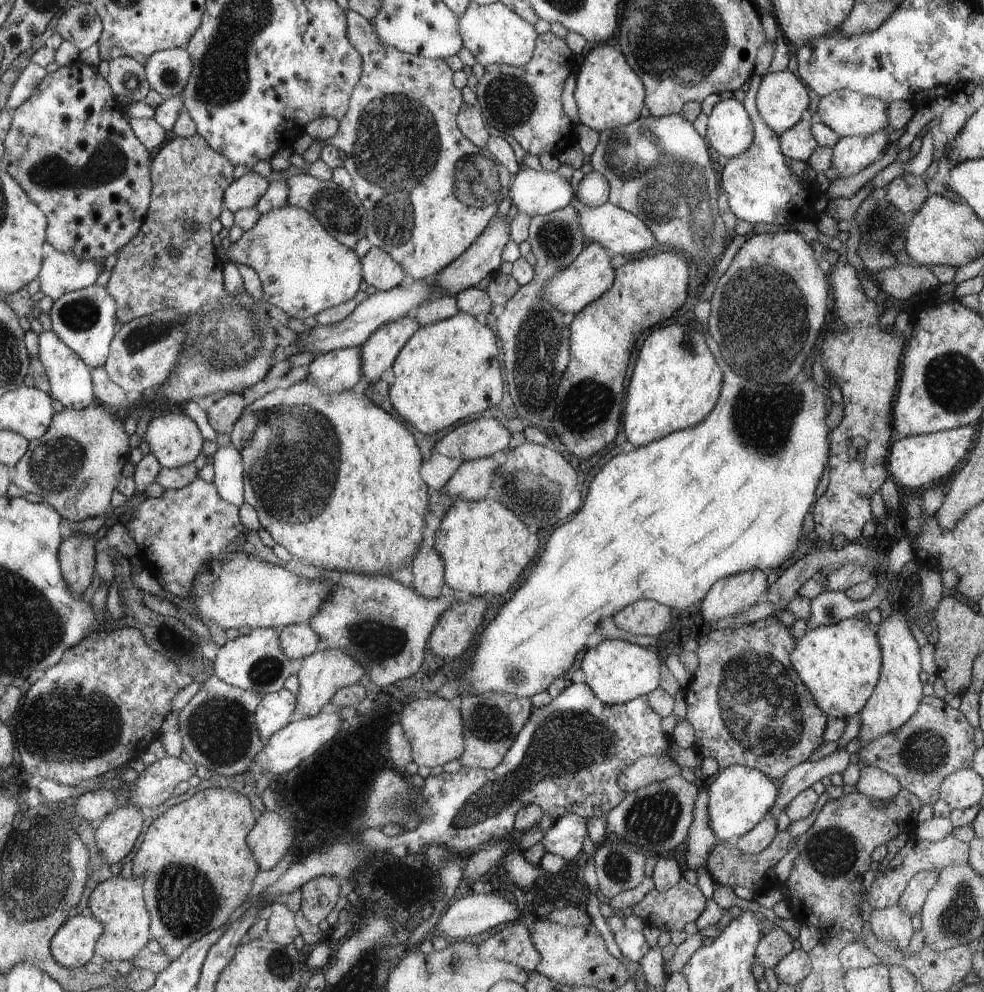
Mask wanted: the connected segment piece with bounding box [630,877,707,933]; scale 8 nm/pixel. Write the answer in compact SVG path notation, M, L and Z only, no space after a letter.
M683 877L678 884L672 886L672 889L667 892L659 892L657 889L648 892L630 912L641 918L648 927L655 927L661 932L667 931L670 933L684 930L686 924L695 922L706 908L707 899L704 894L697 886L690 884Z

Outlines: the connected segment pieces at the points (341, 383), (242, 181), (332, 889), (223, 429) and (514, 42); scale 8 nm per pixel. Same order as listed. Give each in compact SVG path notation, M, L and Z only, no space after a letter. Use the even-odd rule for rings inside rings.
M360 348L335 349L328 353L320 353L308 366L310 373L306 381L318 385L327 393L338 393L353 390L363 378L362 356Z
M246 170L241 178L234 183L223 196L223 207L233 214L242 208L255 207L259 200L267 193L270 182L252 170Z
M320 875L299 888L301 892L300 911L310 924L318 925L334 910L340 898L338 878Z
M227 393L222 400L218 400L206 410L210 426L217 434L229 435L248 404L250 402L244 395Z
M500 1L488 6L471 2L467 11L459 16L459 32L463 35L464 47L470 50L476 61L484 67L493 64L515 67L528 64L535 55L534 44L537 43L536 38L539 38L529 22L514 14Z

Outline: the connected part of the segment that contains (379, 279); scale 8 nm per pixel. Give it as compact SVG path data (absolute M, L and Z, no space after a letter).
M372 247L363 260L364 280L378 291L398 287L407 274L403 267L377 247Z

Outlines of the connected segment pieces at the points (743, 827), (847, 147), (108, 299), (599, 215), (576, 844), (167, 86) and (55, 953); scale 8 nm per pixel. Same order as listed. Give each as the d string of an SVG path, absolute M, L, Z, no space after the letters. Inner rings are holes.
M732 765L719 771L714 780L706 786L708 819L714 837L720 843L734 842L751 832L767 816L776 800L776 786L766 773L752 770L746 765Z
M890 128L881 129L864 137L843 137L832 150L832 168L839 170L839 177L860 173L877 161L889 140Z
M98 284L90 288L83 288L77 291L67 292L58 300L54 301L50 315L53 331L64 344L68 345L79 357L81 357L91 368L102 368L109 356L110 344L116 335L117 301L108 293L107 286Z
M577 198L572 199L574 209L577 211L579 217L580 231L583 236L590 240L591 243L597 243L608 252L612 252L612 257L617 257L618 254L632 254L632 252L644 252L650 246L654 246L654 236L647 228L646 224L634 213L627 212L626 209L620 209L618 205L610 202L598 207L590 207L584 205L582 201Z
M569 814L553 822L540 840L546 852L558 854L570 861L582 852L582 842L586 838L586 819L577 814Z
M185 47L159 50L141 61L151 90L164 99L181 96L192 74L192 56Z
M77 914L68 919L51 940L51 953L56 964L71 969L82 968L94 956L94 944L102 931L102 923L93 915Z

